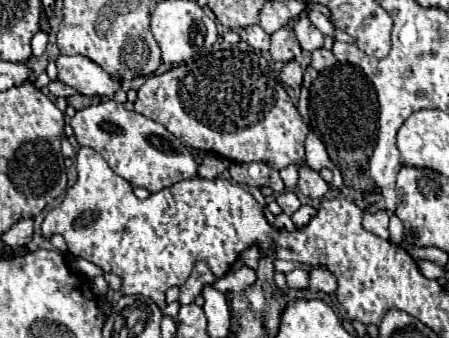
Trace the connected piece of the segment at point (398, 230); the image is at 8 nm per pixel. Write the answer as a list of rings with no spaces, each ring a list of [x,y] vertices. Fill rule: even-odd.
[[[396,215],[390,217],[390,227],[388,227],[388,231],[390,231],[390,241],[396,243],[396,245],[400,245],[402,239],[404,239],[404,225],[402,225],[402,221],[400,221]]]

